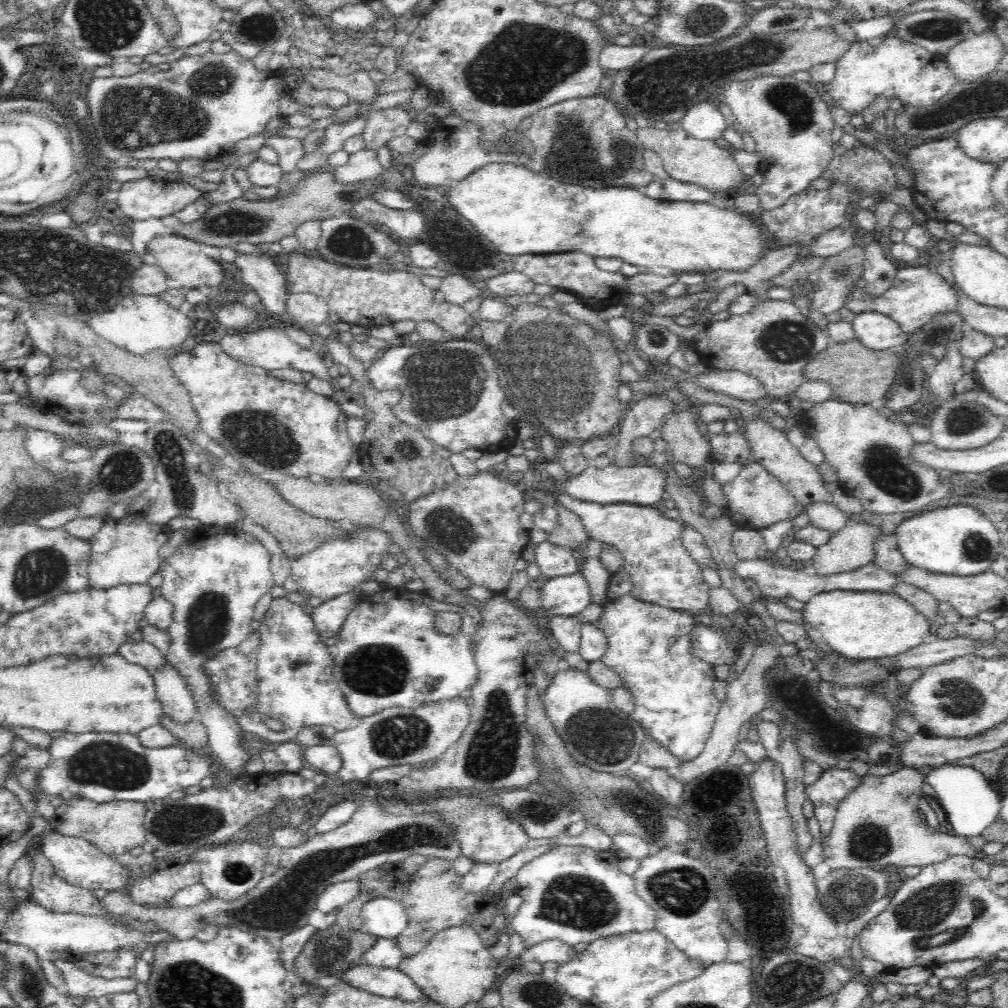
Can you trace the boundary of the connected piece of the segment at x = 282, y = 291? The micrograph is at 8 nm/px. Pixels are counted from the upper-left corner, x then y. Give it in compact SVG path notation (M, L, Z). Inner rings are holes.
M237 253L233 258L233 265L241 274L243 283L254 289L262 298L266 310L281 313L285 310L287 299L286 278L278 269L278 260L271 253Z

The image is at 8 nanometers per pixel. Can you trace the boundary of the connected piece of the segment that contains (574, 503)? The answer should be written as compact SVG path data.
M568 493L558 494L557 499L580 517L590 540L614 545L620 550L623 567L631 578L630 593L634 598L666 608L685 610L691 615L707 611L710 586L704 582L698 563L692 560L680 541L684 530L680 519L668 519L649 506L590 502Z

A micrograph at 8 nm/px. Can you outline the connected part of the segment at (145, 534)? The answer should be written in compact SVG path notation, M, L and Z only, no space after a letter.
M140 514L126 515L123 519L116 520L105 516L103 528L90 540L92 552L89 562L89 585L96 590L108 590L118 585L147 584L148 578L159 571L159 551L167 544L172 532L167 525L158 526L142 520Z

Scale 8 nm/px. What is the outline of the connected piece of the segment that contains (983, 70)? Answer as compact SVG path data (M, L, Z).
M990 28L952 46L944 56L955 82L964 84L995 72L1004 55L1002 41Z

